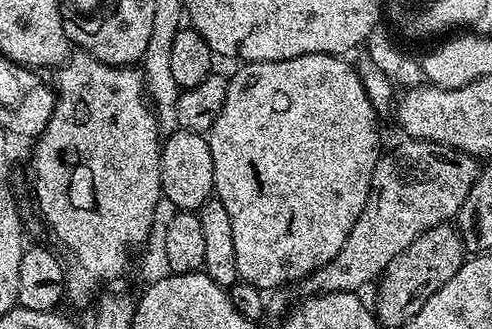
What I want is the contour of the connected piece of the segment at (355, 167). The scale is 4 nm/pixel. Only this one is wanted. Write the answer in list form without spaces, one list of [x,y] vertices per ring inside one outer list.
[[[324,52],[305,54],[288,60],[273,62],[247,62],[235,73],[230,73],[225,94],[225,106],[221,106],[221,114],[217,122],[213,122],[211,131],[206,133],[209,150],[213,154],[214,195],[225,206],[229,218],[233,222],[233,250],[237,254],[237,274],[239,280],[249,282],[264,290],[279,288],[293,280],[301,282],[311,273],[316,272],[325,262],[333,262],[337,258],[337,250],[345,246],[345,238],[349,238],[349,230],[353,230],[353,222],[361,218],[361,210],[365,210],[365,202],[373,187],[373,170],[381,155],[379,148],[379,120],[377,109],[371,105],[365,86],[359,77],[358,67],[350,64],[350,59],[343,56],[330,56]]]

